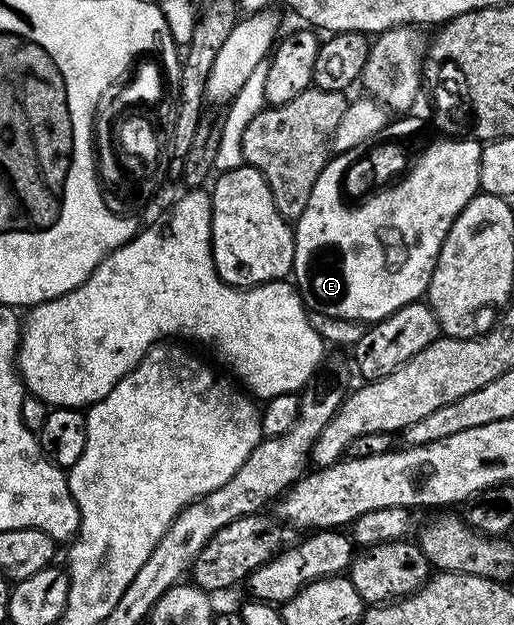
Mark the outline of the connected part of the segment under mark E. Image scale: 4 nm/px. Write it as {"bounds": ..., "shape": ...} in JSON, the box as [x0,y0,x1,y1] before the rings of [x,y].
{"bounds":[291,137,482,325],"shape":[[[454,137],[445,147],[433,147],[421,161],[421,167],[413,171],[409,183],[397,185],[397,191],[389,191],[389,195],[381,195],[381,199],[373,199],[369,207],[360,207],[357,211],[345,211],[345,207],[341,207],[336,187],[346,167],[345,159],[351,158],[353,151],[342,151],[330,158],[323,173],[319,173],[319,181],[315,181],[315,189],[311,189],[307,209],[303,209],[293,227],[295,257],[291,279],[309,311],[372,325],[395,313],[395,309],[418,302],[428,292],[439,249],[455,217],[459,217],[481,186],[482,144],[476,138],[468,138]]]}

